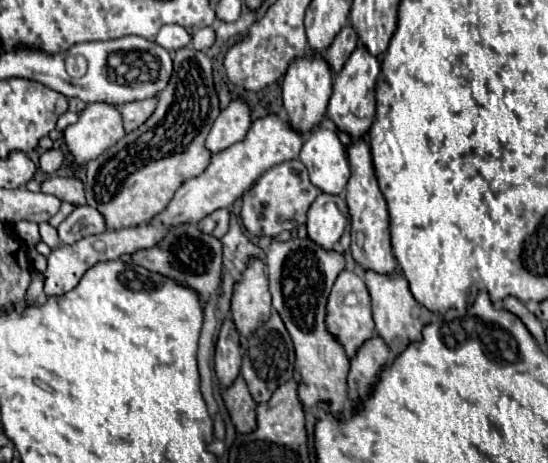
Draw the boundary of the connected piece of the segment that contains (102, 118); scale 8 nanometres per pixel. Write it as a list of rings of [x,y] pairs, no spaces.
[[[88,103],[78,121],[64,129],[64,137],[72,159],[78,165],[86,165],[88,159],[96,159],[104,149],[124,137],[122,115],[116,105]]]

